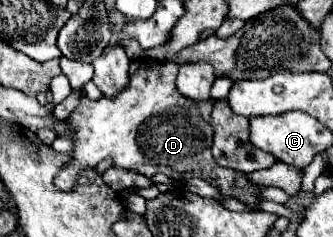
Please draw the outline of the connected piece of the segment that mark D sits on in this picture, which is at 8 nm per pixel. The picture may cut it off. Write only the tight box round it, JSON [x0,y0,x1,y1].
[55,57,263,210]

